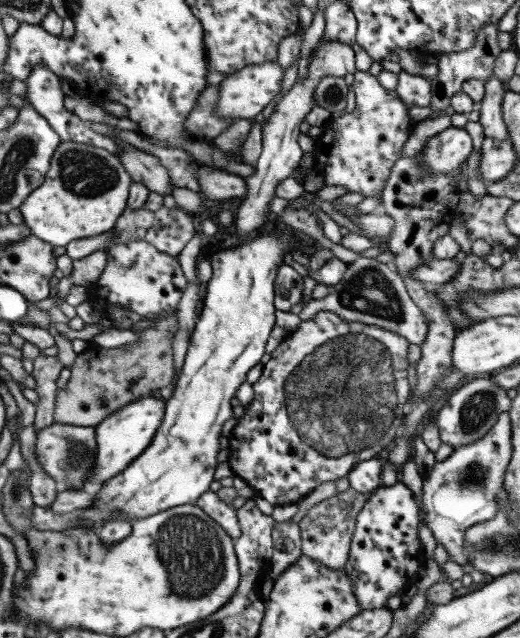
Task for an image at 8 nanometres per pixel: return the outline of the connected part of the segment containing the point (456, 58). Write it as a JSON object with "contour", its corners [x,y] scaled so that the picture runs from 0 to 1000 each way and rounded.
{"contour":[[[933,38],[925,45],[919,47],[917,63],[913,63],[913,72],[898,78],[887,78],[887,82],[862,82],[852,83],[844,89],[844,116],[838,121],[827,124],[831,150],[827,168],[833,171],[833,177],[848,179],[856,176],[856,169],[863,169],[867,163],[867,150],[887,144],[887,132],[898,125],[898,122],[913,122],[917,125],[933,127],[937,122],[944,122],[944,116],[950,116],[952,91],[960,88],[965,80],[958,69],[956,41],[960,38]]]}

